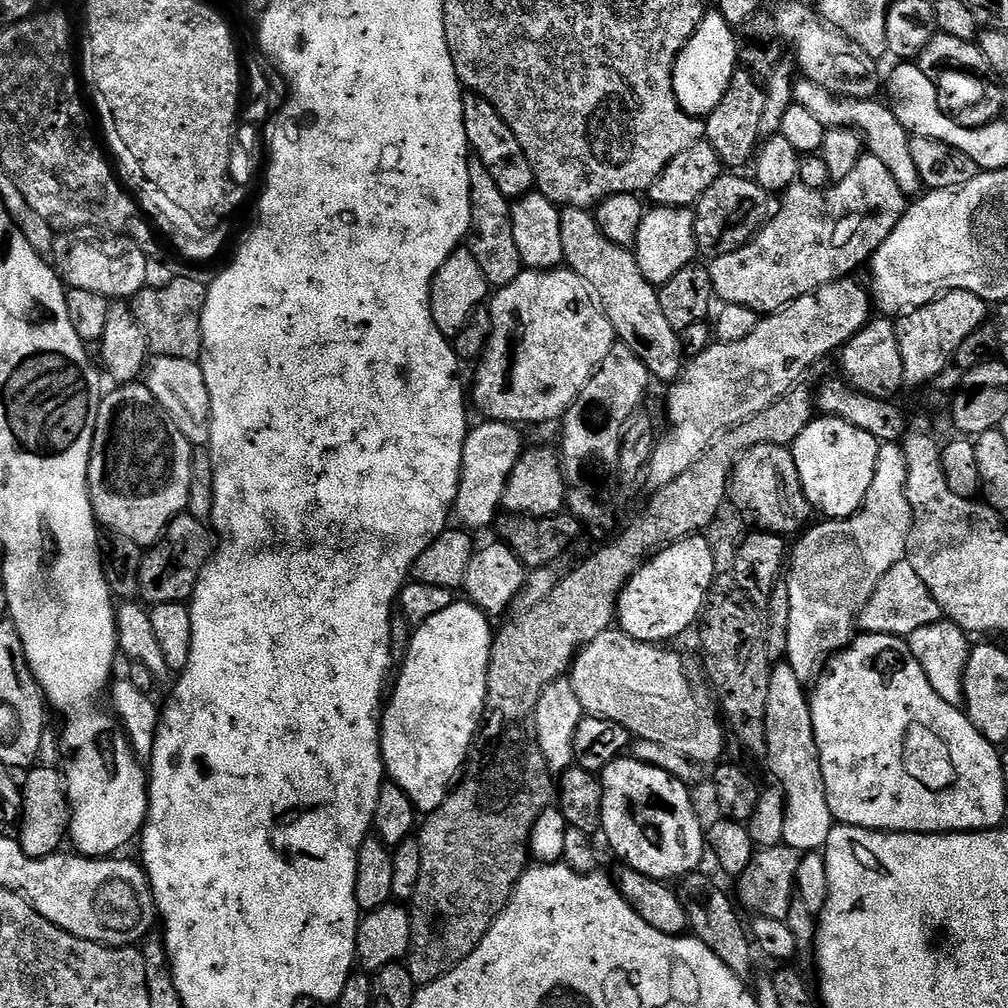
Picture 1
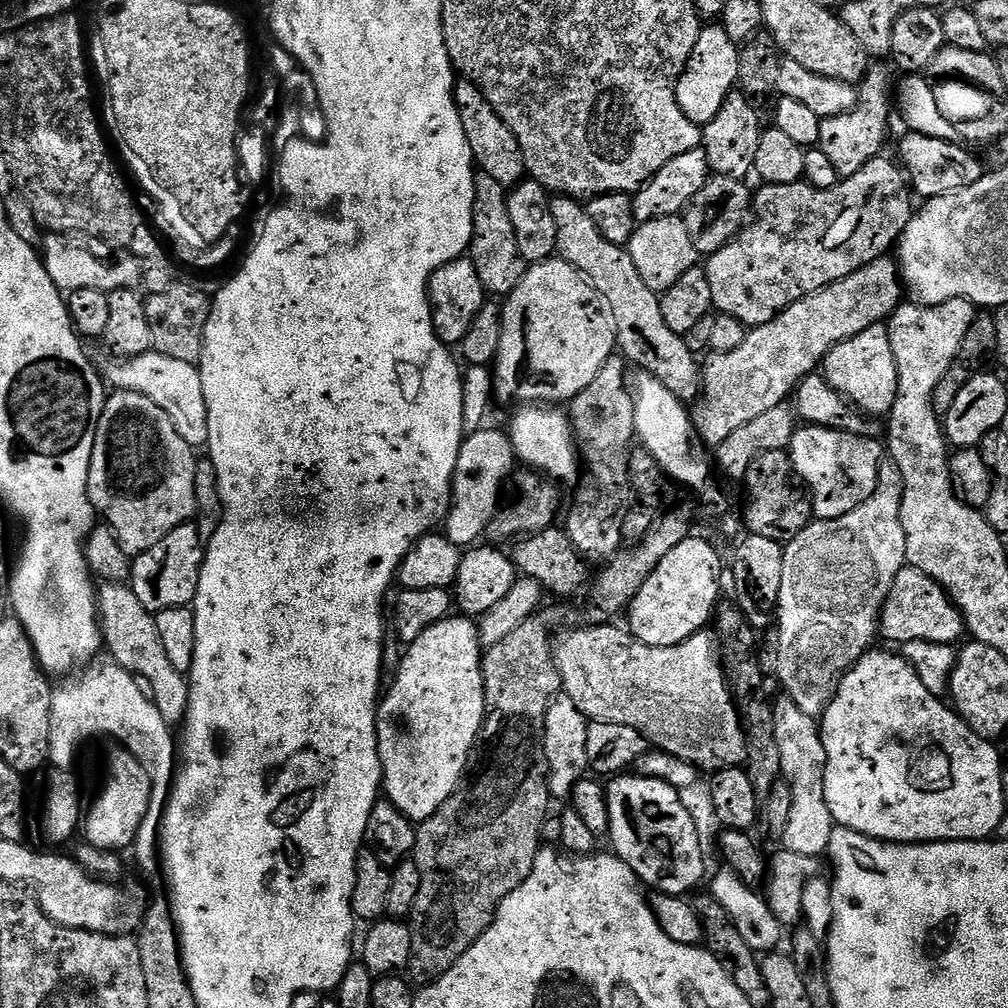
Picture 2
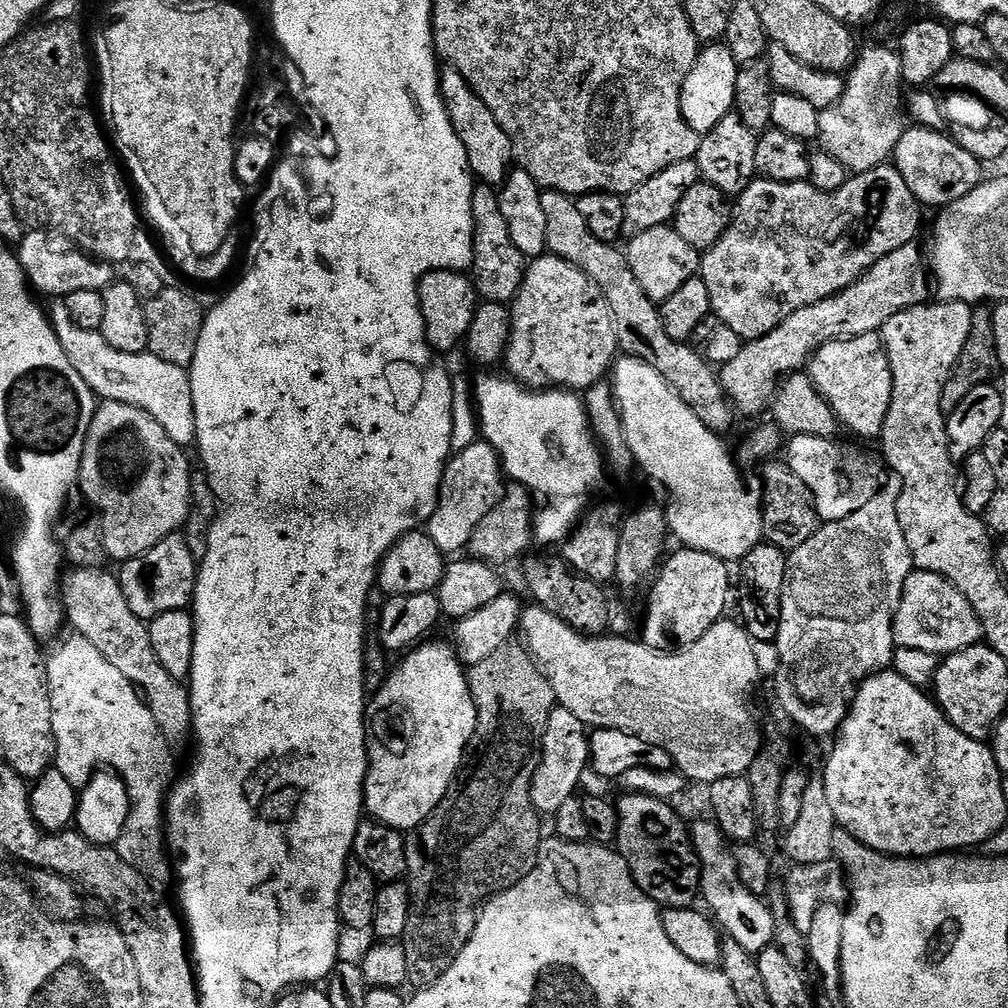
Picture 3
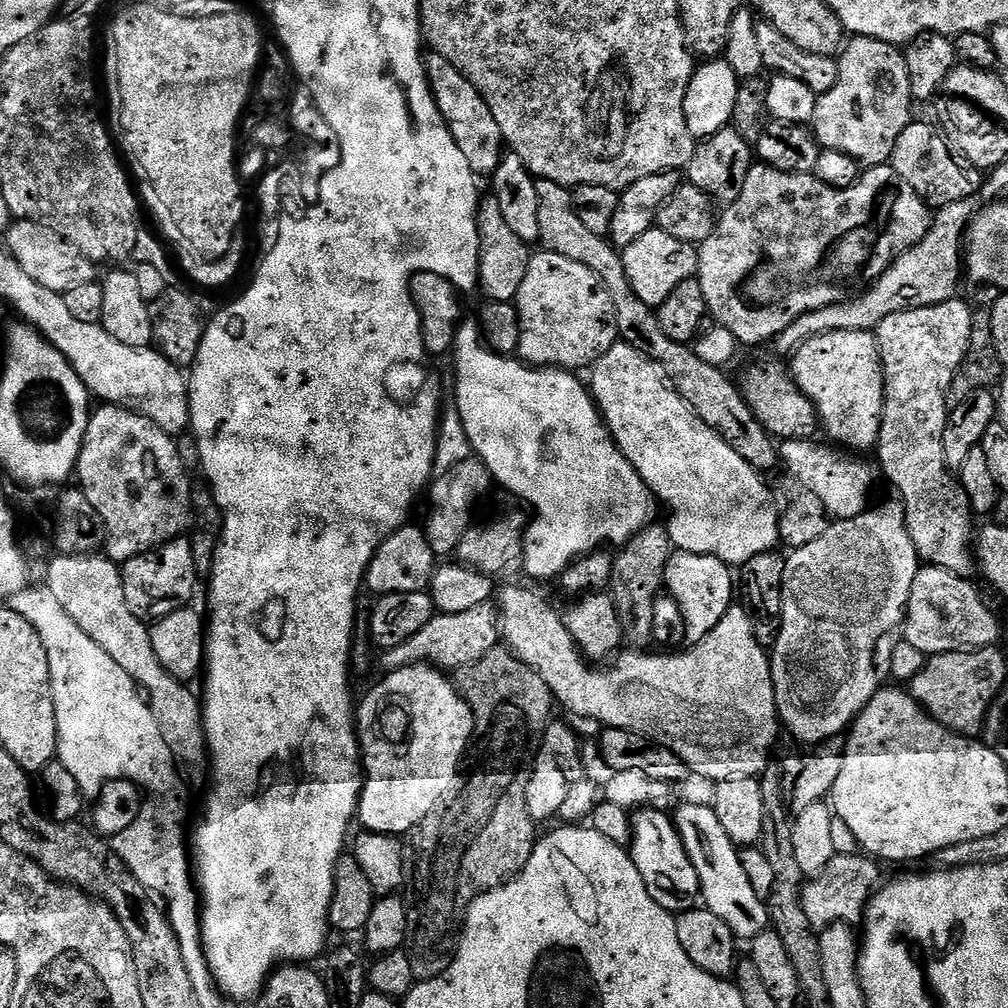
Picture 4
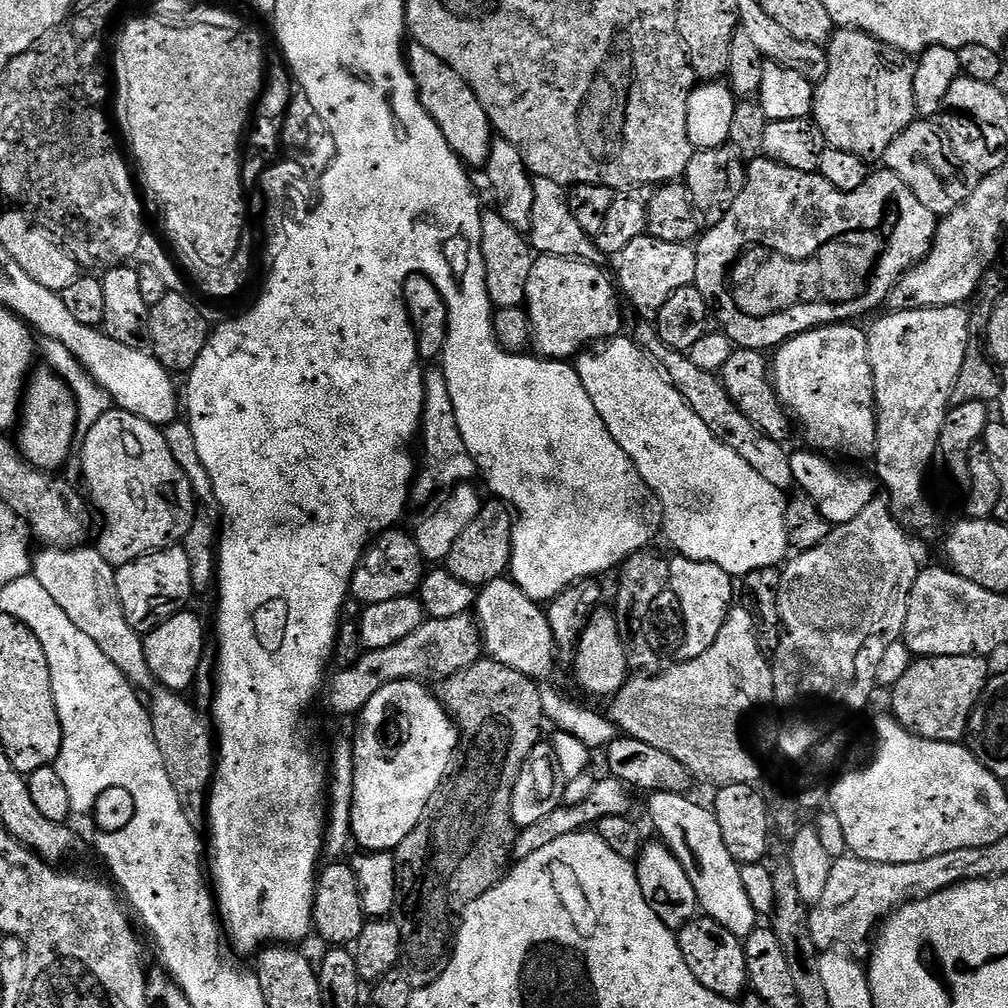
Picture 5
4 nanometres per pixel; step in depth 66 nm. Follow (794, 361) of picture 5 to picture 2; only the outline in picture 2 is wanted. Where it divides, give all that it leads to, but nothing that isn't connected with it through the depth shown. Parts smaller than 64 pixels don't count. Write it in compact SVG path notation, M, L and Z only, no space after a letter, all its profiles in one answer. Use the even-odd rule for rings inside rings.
M887 323L870 326L862 330L862 334L854 334L854 338L829 350L822 365L822 375L828 385L860 411L877 418L887 417L898 394L898 366L894 362Z

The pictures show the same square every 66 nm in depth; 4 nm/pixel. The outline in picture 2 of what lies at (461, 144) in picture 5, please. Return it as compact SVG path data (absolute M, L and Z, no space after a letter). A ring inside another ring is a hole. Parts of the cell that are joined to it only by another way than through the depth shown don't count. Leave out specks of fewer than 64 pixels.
M463 78L457 79L452 89L452 96L458 106L458 118L462 118L462 130L466 134L466 142L470 142L475 167L490 174L490 178L494 178L494 182L498 182L504 189L515 188L525 179L526 169L522 150L518 146L518 138L514 138L510 126L506 126L506 122L502 122L502 118L494 114L494 106L486 102L486 98L476 89L474 82Z

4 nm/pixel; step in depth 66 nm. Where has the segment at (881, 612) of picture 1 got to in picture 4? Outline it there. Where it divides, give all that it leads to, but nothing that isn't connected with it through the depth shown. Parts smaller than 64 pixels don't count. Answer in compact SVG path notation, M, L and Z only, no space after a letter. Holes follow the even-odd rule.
M921 567L914 586L910 586L908 609L904 612L902 636L906 643L925 657L993 647L1000 636L1000 620L970 581L963 576L953 576L945 568Z

